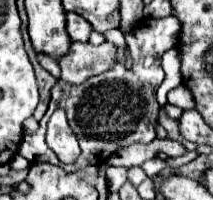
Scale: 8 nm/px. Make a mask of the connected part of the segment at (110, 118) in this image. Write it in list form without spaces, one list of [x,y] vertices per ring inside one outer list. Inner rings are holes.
[[[176,18],[142,20],[140,26],[134,30],[134,34],[126,36],[130,56],[134,60],[132,70],[126,70],[122,62],[122,50],[118,48],[118,66],[114,66],[114,70],[100,74],[96,78],[90,78],[86,80],[86,84],[78,84],[78,86],[58,80],[56,86],[52,88],[52,100],[50,100],[48,112],[40,120],[40,128],[34,134],[24,134],[18,154],[24,156],[30,164],[48,162],[48,164],[62,166],[66,172],[76,172],[80,168],[86,168],[86,162],[90,164],[106,162],[120,146],[128,146],[134,142],[152,142],[156,138],[152,124],[156,124],[156,118],[160,112],[160,106],[156,102],[156,88],[164,80],[164,70],[160,62],[162,62],[162,54],[178,44],[178,30],[180,26]],[[56,108],[66,110],[68,122],[74,134],[78,136],[80,148],[82,148],[78,162],[70,166],[61,164],[45,141],[46,122]]]

